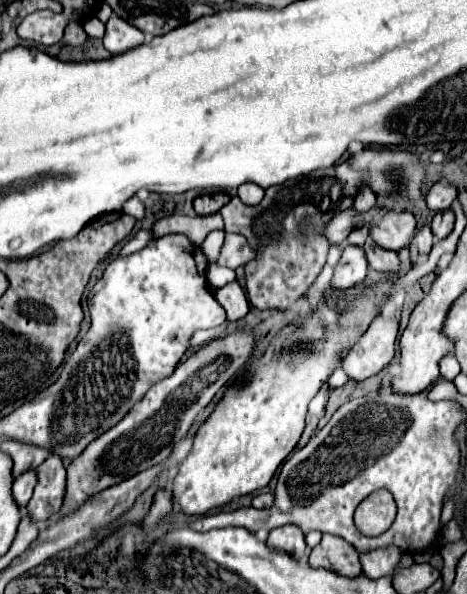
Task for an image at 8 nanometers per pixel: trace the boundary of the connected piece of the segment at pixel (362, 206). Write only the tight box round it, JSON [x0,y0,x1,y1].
[353,189,377,213]

